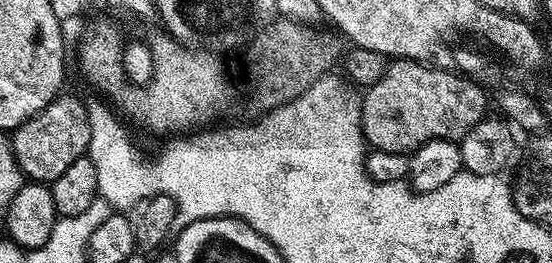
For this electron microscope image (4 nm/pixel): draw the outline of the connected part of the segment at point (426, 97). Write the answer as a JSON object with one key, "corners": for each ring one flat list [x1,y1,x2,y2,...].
{"corners":[[394,59,389,62,384,71,384,79,380,79,380,83,376,83,370,89,365,90,361,94,360,104,362,107,362,136,365,144,370,149,379,149,380,151,392,151,393,153,409,154,411,151,419,149,424,143,429,141,452,141,455,143,461,142,464,135,468,135,468,131,472,131,472,127,476,127,476,123,480,123,487,116,486,110,486,93,487,90,478,82,470,80,468,77,463,77,457,71,449,69,435,69,432,65,424,65,420,61,408,61,405,59]]}

